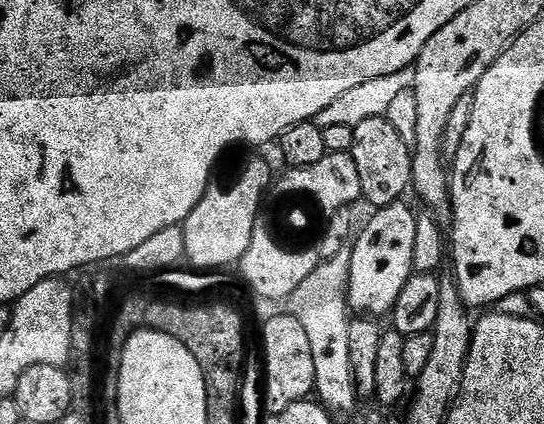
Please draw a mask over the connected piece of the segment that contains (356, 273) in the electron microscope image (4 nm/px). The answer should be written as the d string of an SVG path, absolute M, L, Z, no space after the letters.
M398 201L386 207L374 210L369 224L360 228L359 234L352 240L353 256L349 259L349 306L354 312L364 313L369 317L381 317L381 314L392 312L399 293L403 293L403 285L407 285L409 276L414 274L413 250L415 249L415 225L417 215L415 211L405 204L405 201Z

